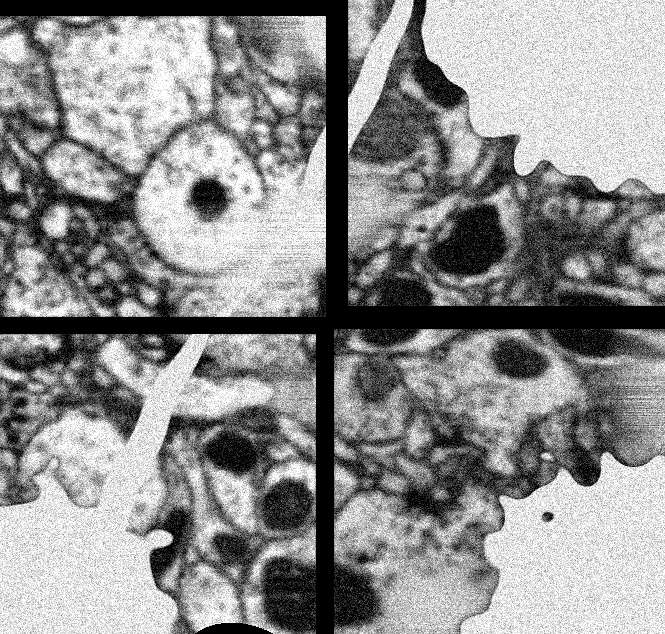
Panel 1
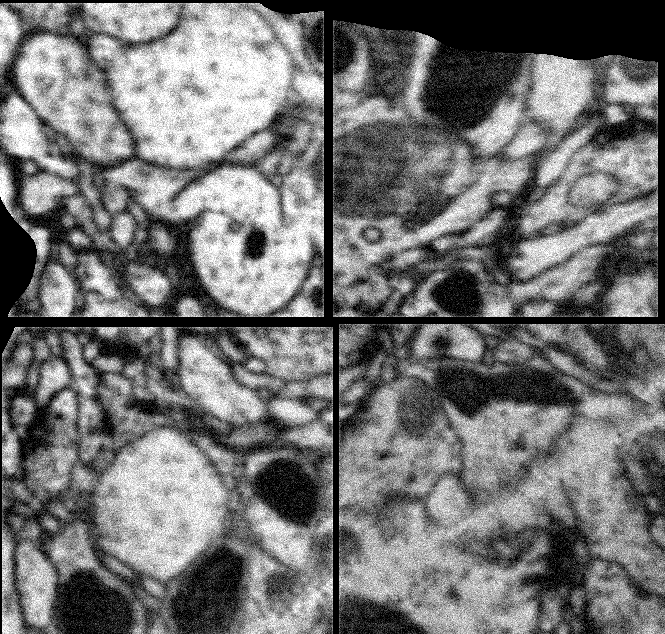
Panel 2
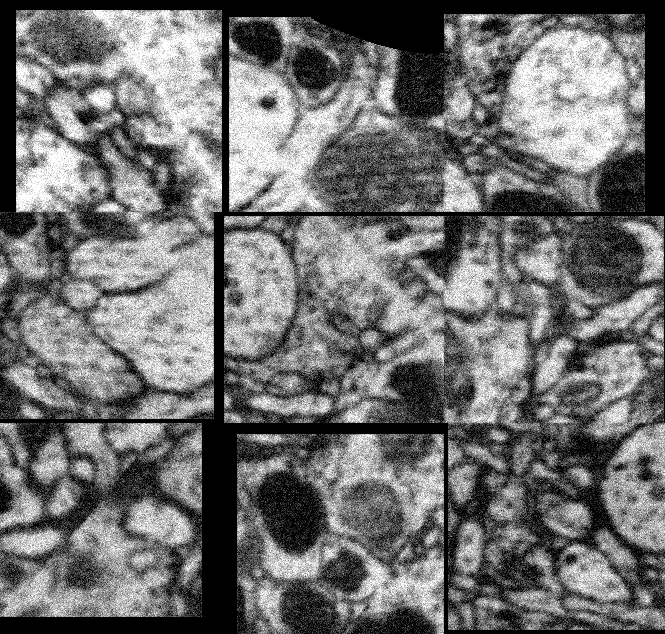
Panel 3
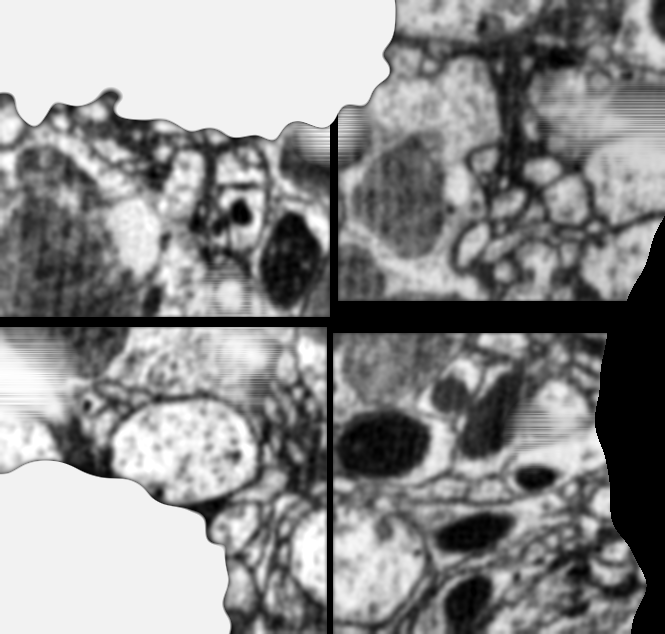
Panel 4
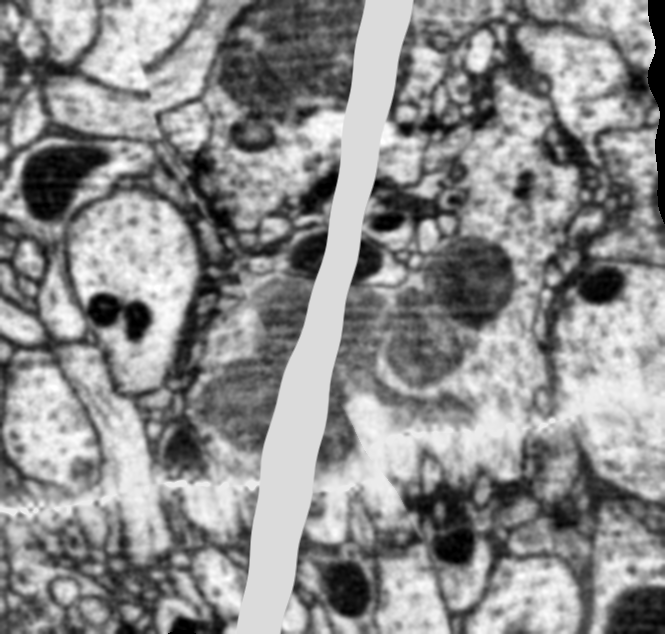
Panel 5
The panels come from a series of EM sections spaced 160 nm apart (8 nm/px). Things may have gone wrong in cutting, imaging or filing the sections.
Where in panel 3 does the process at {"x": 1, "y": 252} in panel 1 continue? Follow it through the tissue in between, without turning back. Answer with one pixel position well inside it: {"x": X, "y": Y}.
{"x": 468, "y": 550}

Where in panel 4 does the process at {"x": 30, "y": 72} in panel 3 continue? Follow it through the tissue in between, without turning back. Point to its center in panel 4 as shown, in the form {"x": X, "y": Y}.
{"x": 478, "y": 236}

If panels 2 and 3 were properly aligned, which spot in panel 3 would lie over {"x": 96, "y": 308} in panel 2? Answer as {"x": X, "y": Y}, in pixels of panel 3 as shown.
{"x": 507, "y": 542}

